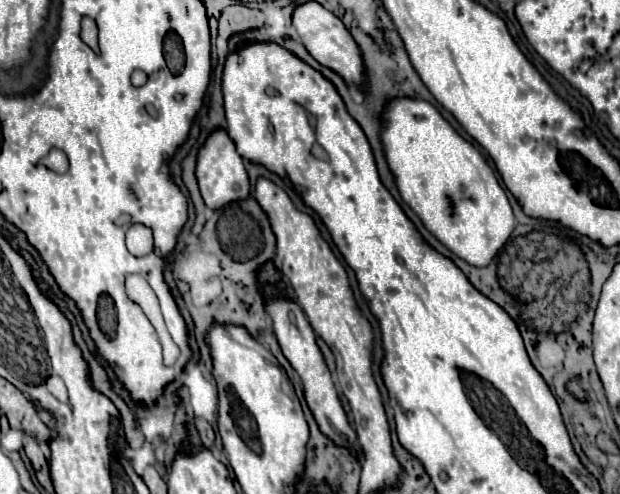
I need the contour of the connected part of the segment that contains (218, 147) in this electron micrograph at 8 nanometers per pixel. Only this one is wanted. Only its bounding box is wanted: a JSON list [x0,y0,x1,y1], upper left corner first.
[196,128,250,210]

